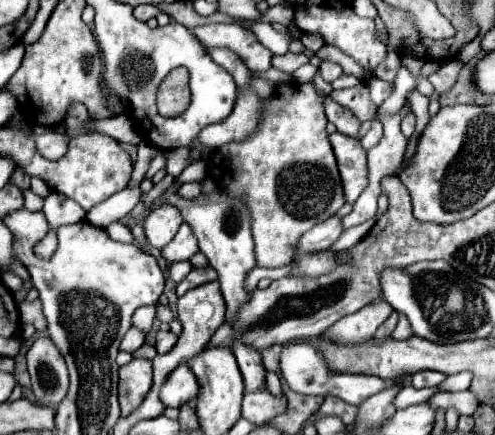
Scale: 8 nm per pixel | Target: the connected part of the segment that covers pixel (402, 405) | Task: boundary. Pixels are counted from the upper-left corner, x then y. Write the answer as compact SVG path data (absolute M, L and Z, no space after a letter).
M405 384L402 390L396 395L393 404L395 405L396 410L405 409L409 406L429 401L435 393L439 393L439 389L435 387L420 390L415 389L410 384Z

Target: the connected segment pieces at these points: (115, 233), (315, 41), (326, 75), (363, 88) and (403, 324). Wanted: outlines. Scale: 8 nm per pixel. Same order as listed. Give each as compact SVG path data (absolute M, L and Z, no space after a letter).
M115 221L115 223L109 223L107 227L105 227L105 231L109 233L109 237L111 239L115 239L115 241L123 241L123 243L133 243L133 245L137 245L137 247L141 247L135 239L133 239L133 235L131 235L131 231L123 225L123 223L119 223L119 221Z
M304 34L301 37L301 42L304 47L312 52L317 52L322 46L324 46L324 41L322 38L313 34Z
M323 59L321 65L319 65L319 73L321 73L321 77L323 77L327 83L331 83L331 81L335 81L343 71L341 71L341 67L339 67L337 63L333 63L333 61L329 61L329 59Z
M359 83L359 85L351 87L351 89L333 91L331 97L339 105L347 107L349 111L353 111L353 115L357 115L361 121L367 121L367 119L375 117L375 113L377 113L377 105L371 101L369 87L365 83Z
M401 315L401 317L399 317L399 323L397 323L397 327L395 327L393 335L391 335L391 339L399 339L399 341L403 341L403 339L409 339L411 335L413 335L413 331L411 331L411 325L409 325L407 317L405 317L405 315Z

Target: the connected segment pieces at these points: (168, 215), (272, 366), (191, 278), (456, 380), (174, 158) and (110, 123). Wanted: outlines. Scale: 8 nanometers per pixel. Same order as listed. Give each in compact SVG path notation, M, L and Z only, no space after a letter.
M163 205L153 209L143 223L149 245L155 249L163 249L175 237L181 223L183 223L183 217L175 207Z
M273 345L267 347L261 355L263 355L263 365L267 367L267 371L277 371L279 373L279 355L281 355L283 347L281 345Z
M205 267L205 269L193 269L179 285L177 285L177 297L185 295L189 289L195 289L199 285L205 285L205 283L211 283L217 279L217 273L213 267Z
M465 371L465 373L455 373L455 375L449 375L441 385L439 385L439 389L445 389L445 387L449 387L449 391L465 391L465 389L469 389L469 383L471 383L471 377L473 375L469 375L469 371Z
M179 147L179 149L171 149L165 153L167 157L167 173L179 175L187 165L191 165L191 153L187 147Z
M117 115L113 119L93 120L89 119L85 123L92 129L97 129L99 133L105 133L113 137L119 143L129 143L129 145L139 145L141 135L137 135L137 129L131 121L129 115Z

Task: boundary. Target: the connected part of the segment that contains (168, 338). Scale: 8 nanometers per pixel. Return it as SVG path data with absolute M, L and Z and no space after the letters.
M159 331L155 349L157 349L157 353L167 353L169 349L175 347L175 343L177 343L177 337L171 331Z

